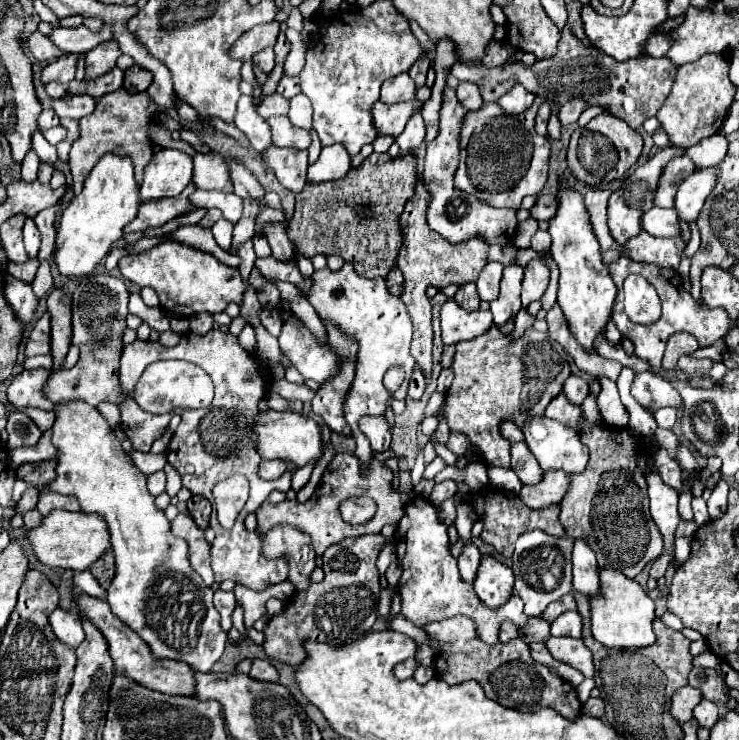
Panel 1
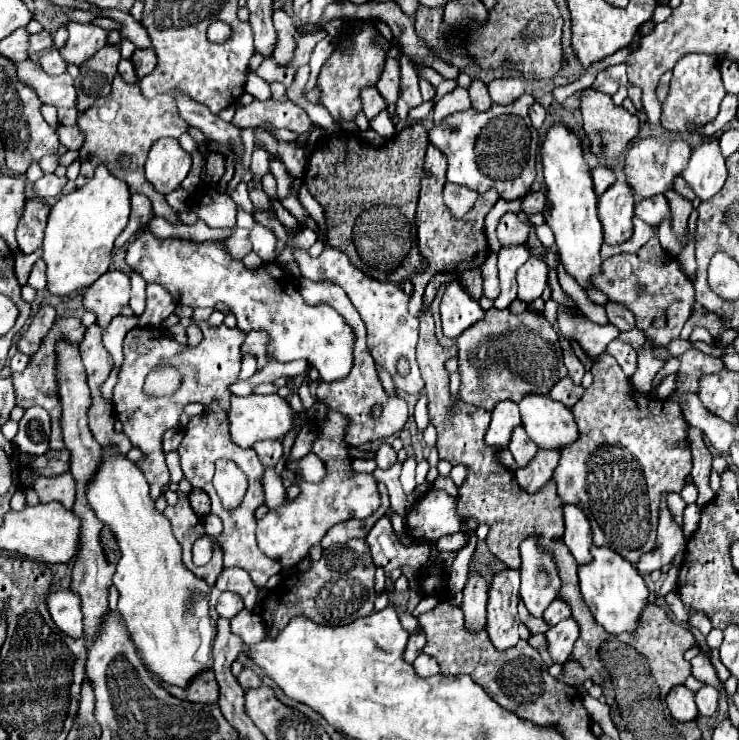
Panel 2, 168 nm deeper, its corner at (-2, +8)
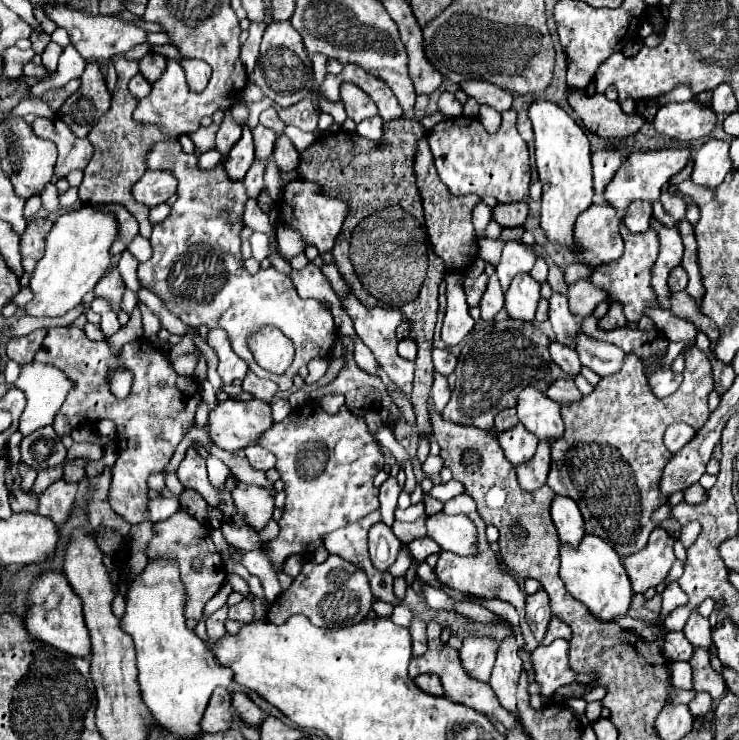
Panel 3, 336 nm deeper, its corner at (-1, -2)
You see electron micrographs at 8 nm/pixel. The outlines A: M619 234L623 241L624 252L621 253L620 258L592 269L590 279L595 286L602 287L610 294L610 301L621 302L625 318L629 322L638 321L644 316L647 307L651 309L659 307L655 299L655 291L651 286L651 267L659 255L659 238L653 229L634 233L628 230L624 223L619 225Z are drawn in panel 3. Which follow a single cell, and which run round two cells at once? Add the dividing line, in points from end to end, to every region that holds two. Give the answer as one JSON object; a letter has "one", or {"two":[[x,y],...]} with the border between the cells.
{"A":"one"}

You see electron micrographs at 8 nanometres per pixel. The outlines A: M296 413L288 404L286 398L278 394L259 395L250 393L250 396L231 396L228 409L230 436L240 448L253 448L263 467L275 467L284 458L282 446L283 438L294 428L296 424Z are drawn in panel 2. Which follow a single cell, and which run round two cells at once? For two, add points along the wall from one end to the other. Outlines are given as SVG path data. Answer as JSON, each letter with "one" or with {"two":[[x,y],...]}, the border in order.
{"A":{"two":[[281,441],[279,439],[266,439],[257,442],[253,447]]}}

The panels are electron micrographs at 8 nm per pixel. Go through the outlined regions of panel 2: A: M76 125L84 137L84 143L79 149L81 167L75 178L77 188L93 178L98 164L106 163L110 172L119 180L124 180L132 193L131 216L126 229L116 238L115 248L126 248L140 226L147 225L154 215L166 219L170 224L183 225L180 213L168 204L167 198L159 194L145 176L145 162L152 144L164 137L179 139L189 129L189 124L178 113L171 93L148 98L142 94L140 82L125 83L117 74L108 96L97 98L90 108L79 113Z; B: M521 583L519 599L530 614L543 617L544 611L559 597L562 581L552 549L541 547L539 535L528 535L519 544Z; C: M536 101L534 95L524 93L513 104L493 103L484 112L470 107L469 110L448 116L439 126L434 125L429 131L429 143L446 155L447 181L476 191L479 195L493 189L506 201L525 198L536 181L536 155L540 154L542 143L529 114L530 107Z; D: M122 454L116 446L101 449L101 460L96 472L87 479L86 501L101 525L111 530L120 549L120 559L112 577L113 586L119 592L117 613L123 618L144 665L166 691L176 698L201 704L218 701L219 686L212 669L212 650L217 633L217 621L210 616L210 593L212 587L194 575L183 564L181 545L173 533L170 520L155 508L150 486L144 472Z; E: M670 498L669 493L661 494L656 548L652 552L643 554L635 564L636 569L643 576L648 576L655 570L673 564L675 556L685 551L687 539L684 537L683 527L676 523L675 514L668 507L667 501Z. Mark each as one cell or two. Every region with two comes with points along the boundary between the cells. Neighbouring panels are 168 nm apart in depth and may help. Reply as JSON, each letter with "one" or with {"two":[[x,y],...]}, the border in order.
{"A":{"two":[[132,193],[143,193],[151,202],[155,214]]},"B":"one","C":"one","D":{"two":[[210,669],[202,669],[190,679],[185,687],[170,684],[163,680],[160,682]]},"E":"one"}

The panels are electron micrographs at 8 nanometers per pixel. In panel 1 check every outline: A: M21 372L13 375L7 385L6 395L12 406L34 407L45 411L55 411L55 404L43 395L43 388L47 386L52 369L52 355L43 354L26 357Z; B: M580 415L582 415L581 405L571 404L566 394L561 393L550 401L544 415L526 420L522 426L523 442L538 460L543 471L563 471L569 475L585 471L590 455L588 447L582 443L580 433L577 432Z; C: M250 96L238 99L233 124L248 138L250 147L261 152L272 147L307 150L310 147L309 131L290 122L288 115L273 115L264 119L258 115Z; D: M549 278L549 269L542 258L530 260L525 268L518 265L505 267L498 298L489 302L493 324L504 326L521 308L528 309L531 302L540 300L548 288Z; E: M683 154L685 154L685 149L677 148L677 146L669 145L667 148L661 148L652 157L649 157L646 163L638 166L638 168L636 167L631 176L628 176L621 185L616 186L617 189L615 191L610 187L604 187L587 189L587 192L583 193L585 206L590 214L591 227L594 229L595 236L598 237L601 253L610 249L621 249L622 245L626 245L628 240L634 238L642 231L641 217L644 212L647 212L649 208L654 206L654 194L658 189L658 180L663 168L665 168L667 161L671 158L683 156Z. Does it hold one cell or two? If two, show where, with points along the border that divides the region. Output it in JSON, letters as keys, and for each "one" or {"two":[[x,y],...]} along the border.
{"A":{"two":[[23,369],[43,367],[50,370]]},"B":{"two":[[543,415],[557,419],[561,423],[576,429]]},"C":{"two":[[266,119],[272,143],[275,146]]},"D":{"two":[[523,268],[520,285],[520,303],[523,307]]},"E":{"two":[[612,190],[607,200],[606,225],[609,234],[621,246]]}}

